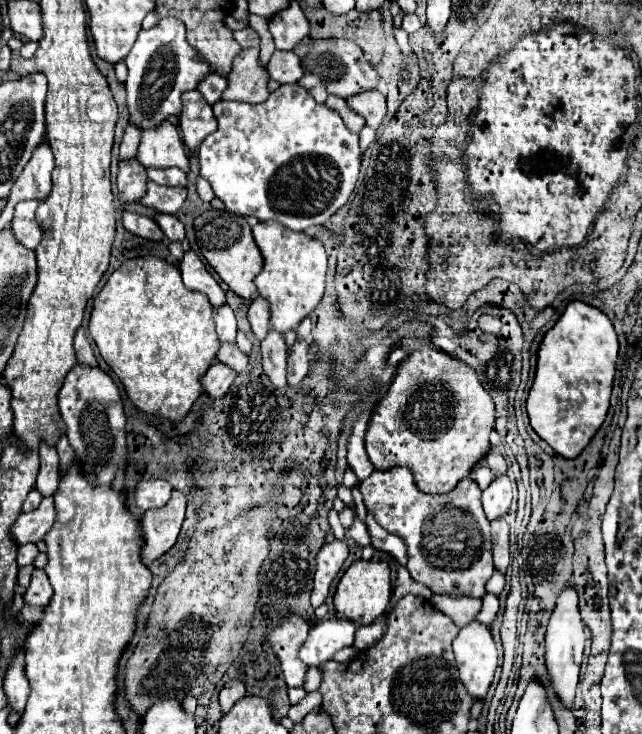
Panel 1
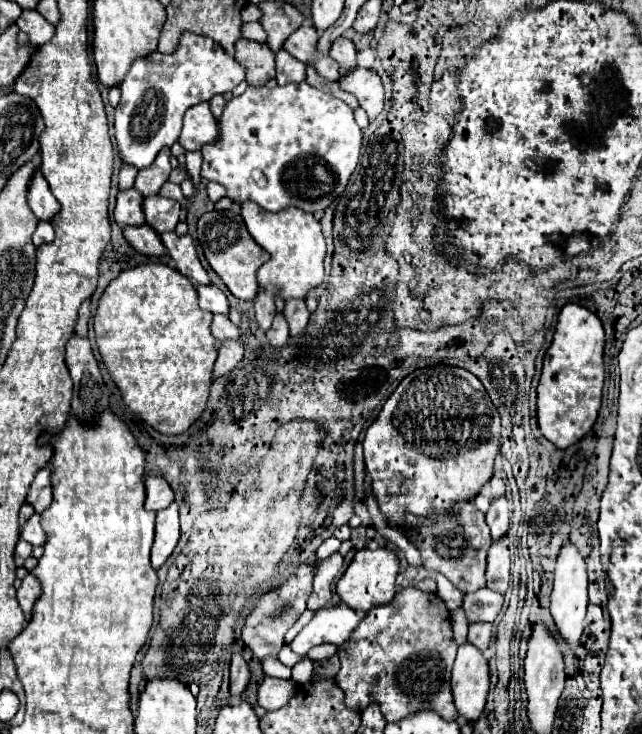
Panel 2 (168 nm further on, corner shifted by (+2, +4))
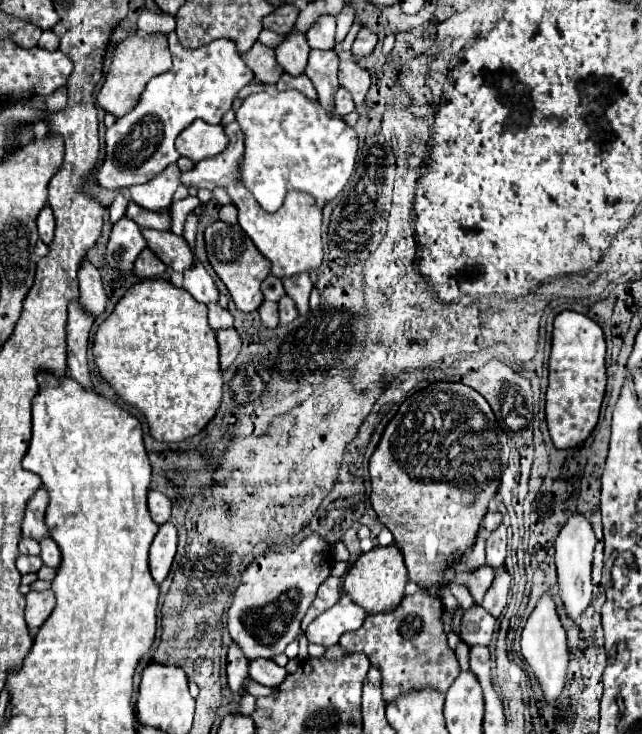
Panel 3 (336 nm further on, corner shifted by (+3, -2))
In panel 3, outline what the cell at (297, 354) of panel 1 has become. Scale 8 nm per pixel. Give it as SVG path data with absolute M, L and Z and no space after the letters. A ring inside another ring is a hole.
M297 274L297 276L285 278L283 286L285 286L285 292L293 298L297 312L301 316L307 314L309 312L309 294L313 290L313 282L311 282L309 274Z

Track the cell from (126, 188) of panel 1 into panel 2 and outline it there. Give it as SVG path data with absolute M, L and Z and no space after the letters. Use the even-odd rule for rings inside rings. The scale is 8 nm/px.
M134 188L118 192L118 202L114 208L114 220L122 230L126 226L142 226L144 224L142 196Z

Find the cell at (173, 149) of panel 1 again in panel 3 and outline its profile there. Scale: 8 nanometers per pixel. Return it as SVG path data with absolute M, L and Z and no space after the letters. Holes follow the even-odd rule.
M171 164L167 166L167 170L163 170L163 174L157 174L151 182L147 182L147 186L131 186L129 192L135 204L155 212L171 206L171 198L177 186L179 186L179 168L177 164Z

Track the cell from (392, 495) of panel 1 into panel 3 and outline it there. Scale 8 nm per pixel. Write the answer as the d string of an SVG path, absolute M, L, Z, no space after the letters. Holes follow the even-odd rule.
M457 558L455 562L451 562L451 570L453 570L453 580L455 580L457 584L467 586L469 592L471 592L471 596L475 598L475 602L481 604L487 588L489 588L491 582L493 582L495 570L493 570L491 566L487 566L487 564L483 564L483 566L479 566L479 568L471 570L471 572L467 572L467 570L465 570L465 562L463 562L461 558Z

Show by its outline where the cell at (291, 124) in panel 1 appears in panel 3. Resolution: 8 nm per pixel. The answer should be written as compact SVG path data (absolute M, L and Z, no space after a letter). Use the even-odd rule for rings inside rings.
M285 90L277 92L277 96L271 96L267 92L249 94L241 108L235 112L235 120L239 122L243 134L245 134L245 152L239 162L239 184L243 184L253 198L259 202L259 206L265 212L277 212L285 200L285 196L291 190L309 194L315 198L317 206L323 210L327 202L331 202L347 184L357 158L357 134L355 130L345 124L345 120L337 114L329 114L319 100L307 98L299 90Z

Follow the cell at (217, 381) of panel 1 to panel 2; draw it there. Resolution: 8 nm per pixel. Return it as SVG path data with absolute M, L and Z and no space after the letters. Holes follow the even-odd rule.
M226 340L220 344L218 360L214 364L214 376L224 376L238 366L244 356L244 344L240 340Z

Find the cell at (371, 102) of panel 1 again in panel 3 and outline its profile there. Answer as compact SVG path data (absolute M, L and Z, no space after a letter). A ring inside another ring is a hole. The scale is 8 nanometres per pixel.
M343 56L339 64L339 84L347 88L353 96L355 106L361 110L365 104L365 96L371 88L371 76L365 68L361 68L351 56Z

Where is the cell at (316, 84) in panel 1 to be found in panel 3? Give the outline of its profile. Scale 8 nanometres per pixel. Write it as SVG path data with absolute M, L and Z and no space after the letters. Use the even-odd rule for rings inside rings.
M311 50L305 74L317 88L319 100L327 110L333 110L333 92L339 86L337 66L339 66L339 58L335 50Z

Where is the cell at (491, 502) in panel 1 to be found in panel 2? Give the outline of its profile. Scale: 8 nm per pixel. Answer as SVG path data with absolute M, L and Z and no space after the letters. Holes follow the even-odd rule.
M504 496L492 502L492 506L490 506L488 514L486 514L486 524L490 526L492 540L498 540L498 538L502 538L508 532L510 504L508 504L508 500Z

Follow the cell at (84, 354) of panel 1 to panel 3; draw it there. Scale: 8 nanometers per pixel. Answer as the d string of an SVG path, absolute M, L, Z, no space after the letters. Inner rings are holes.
M83 260L83 264L81 264L79 290L81 290L81 298L79 298L81 308L85 308L87 314L91 314L91 316L99 316L105 310L107 296L103 290L101 274L89 260Z

